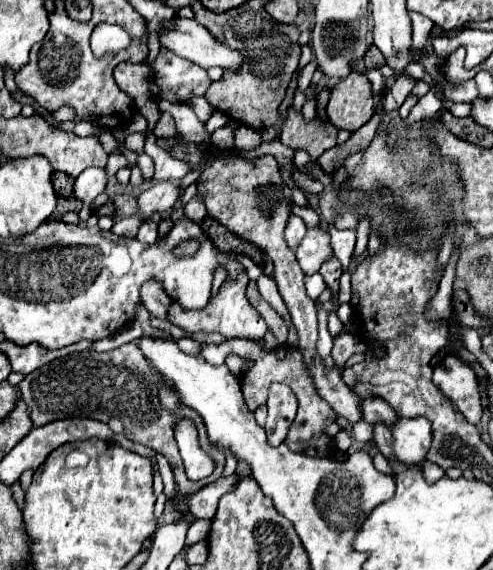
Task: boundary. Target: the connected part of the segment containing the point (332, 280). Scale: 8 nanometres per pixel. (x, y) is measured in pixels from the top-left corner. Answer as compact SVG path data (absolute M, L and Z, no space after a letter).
M333 255L328 261L323 263L319 273L324 277L327 286L333 291L331 298L335 302L339 293L339 281L343 273L339 260Z

